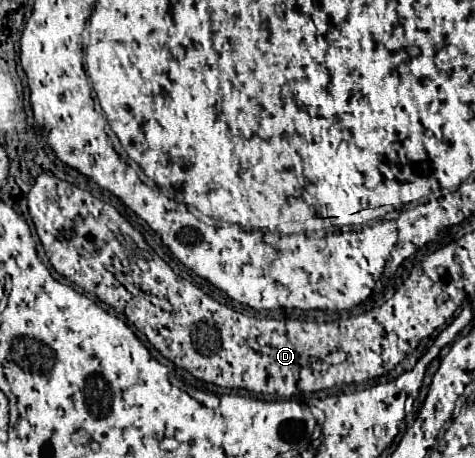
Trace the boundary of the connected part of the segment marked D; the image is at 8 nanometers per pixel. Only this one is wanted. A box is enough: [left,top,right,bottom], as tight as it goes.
[27,175,355,397]

